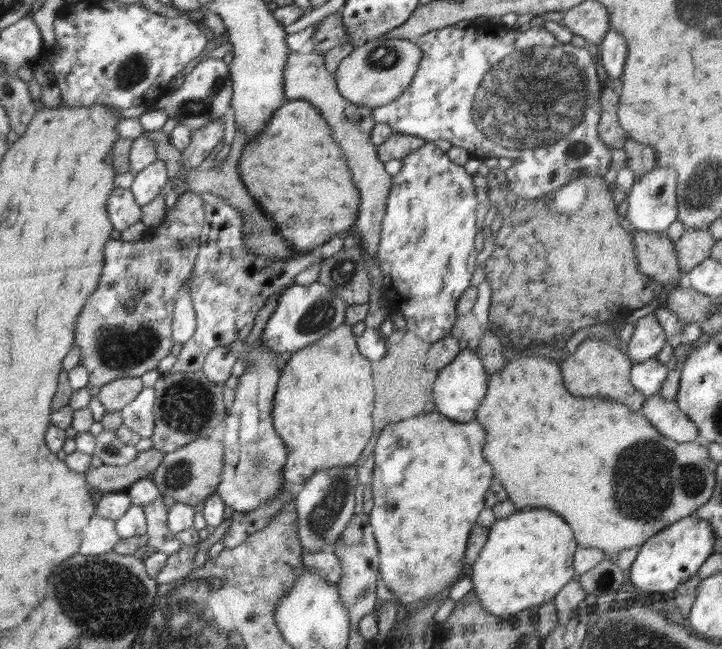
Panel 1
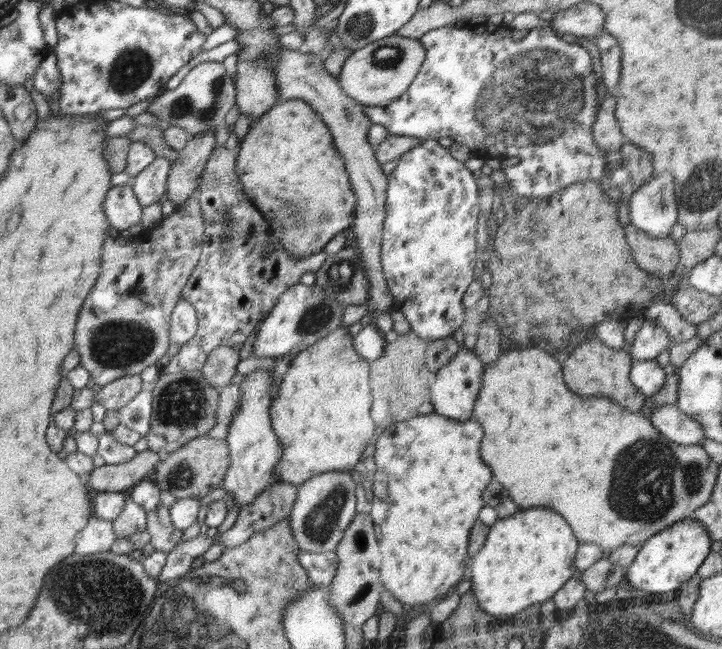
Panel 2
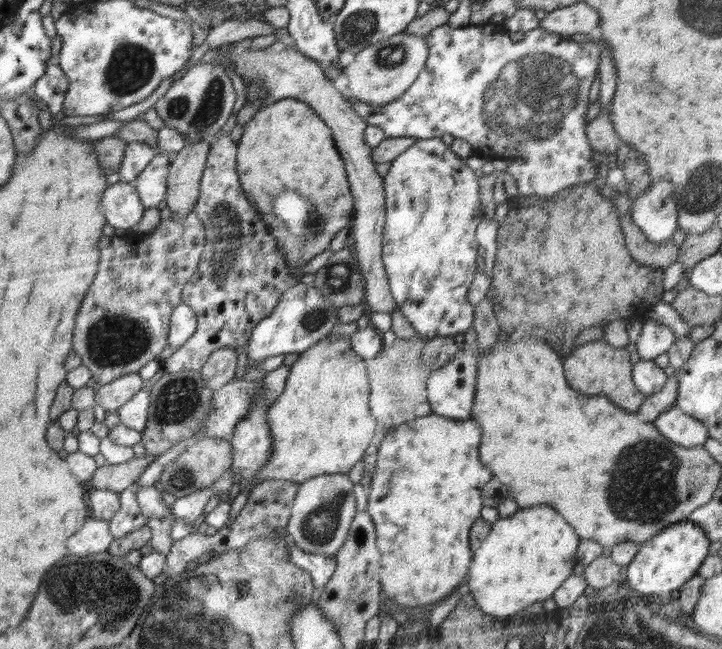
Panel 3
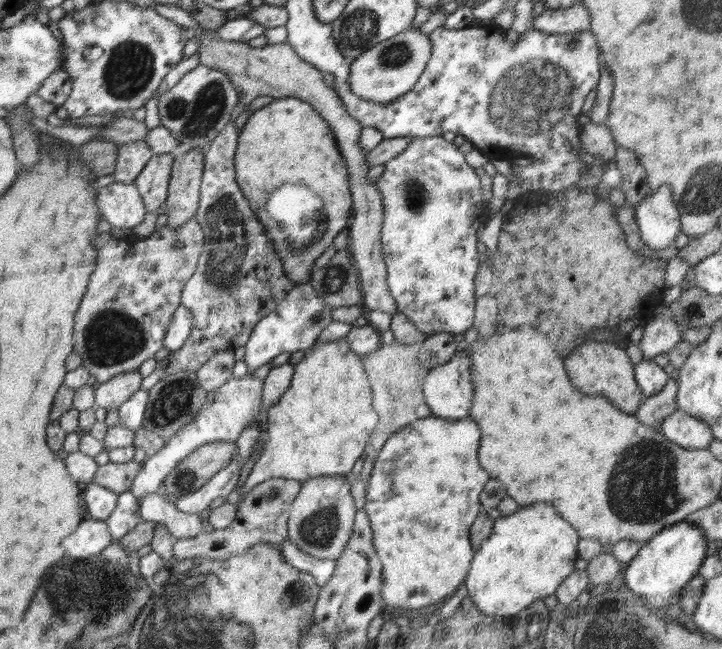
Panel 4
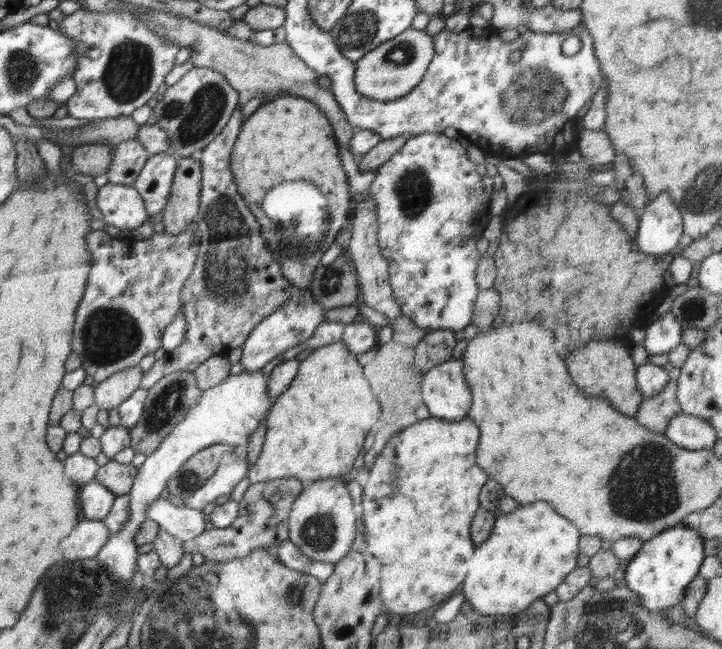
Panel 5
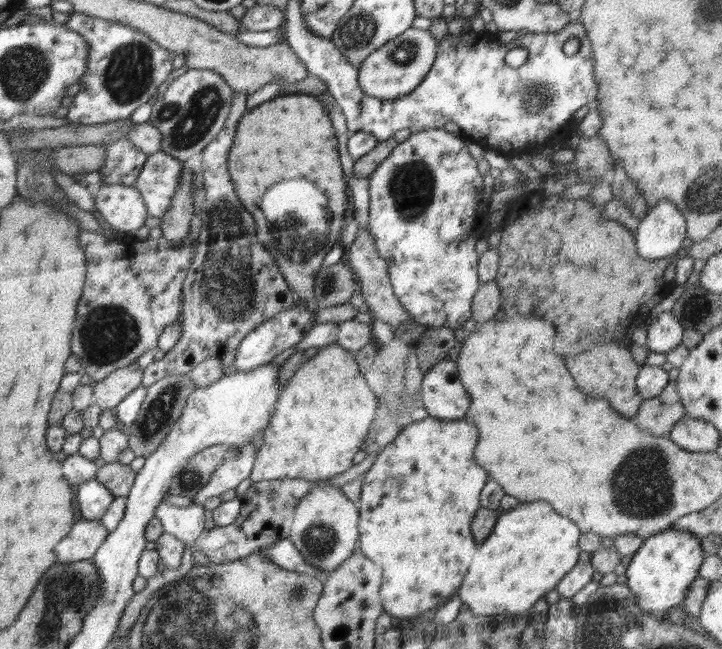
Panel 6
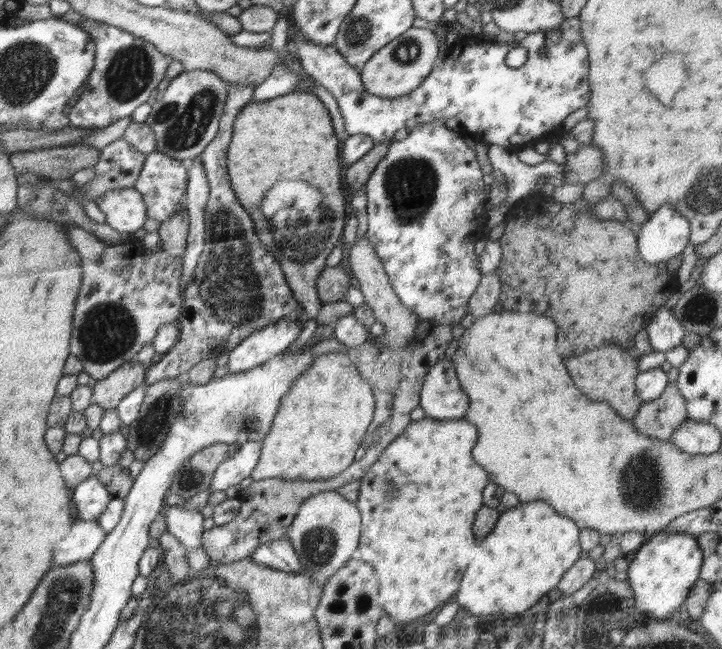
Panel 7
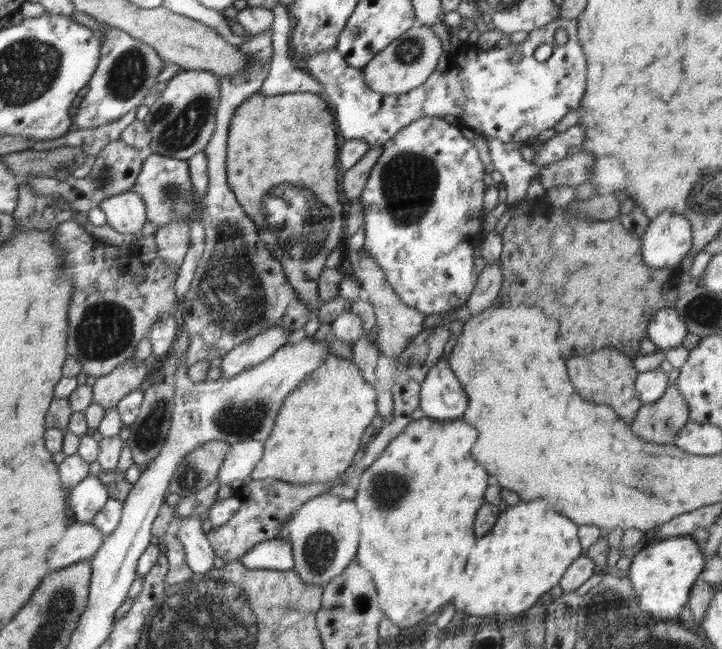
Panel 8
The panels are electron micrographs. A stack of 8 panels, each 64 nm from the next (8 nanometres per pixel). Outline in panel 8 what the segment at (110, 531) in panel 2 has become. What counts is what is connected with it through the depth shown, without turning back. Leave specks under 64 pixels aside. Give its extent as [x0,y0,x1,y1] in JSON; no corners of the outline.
[48,521,105,572]

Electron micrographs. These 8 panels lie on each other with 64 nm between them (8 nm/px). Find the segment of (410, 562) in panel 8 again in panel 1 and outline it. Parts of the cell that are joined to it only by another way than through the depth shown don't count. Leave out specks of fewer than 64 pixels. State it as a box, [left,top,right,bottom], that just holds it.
[369,410,492,604]

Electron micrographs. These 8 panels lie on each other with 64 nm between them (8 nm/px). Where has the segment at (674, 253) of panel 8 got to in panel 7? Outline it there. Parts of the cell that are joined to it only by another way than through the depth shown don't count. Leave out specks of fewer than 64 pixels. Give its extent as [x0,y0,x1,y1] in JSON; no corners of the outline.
[638,206,690,264]

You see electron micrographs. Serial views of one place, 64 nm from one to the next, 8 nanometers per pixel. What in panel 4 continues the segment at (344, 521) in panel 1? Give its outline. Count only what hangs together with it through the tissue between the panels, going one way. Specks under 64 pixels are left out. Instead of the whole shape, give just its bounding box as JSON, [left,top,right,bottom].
[287,475,357,560]

